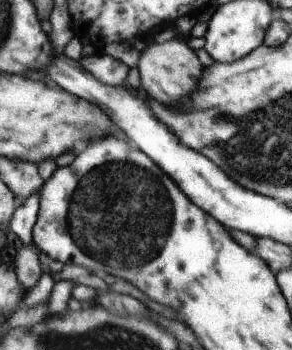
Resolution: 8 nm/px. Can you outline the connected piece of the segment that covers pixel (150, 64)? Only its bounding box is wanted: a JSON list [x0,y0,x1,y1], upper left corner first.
[137,39,202,102]

